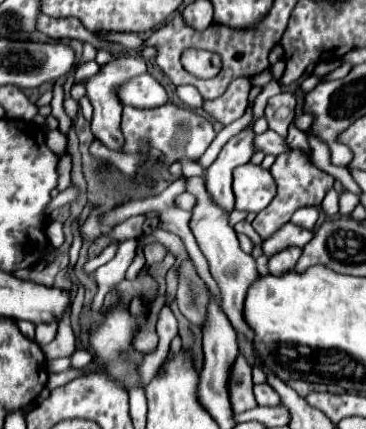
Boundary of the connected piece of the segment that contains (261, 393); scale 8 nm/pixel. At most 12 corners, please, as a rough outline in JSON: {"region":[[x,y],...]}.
{"region":[[256,384],[260,406],[278,406],[280,398],[270,384]]}

